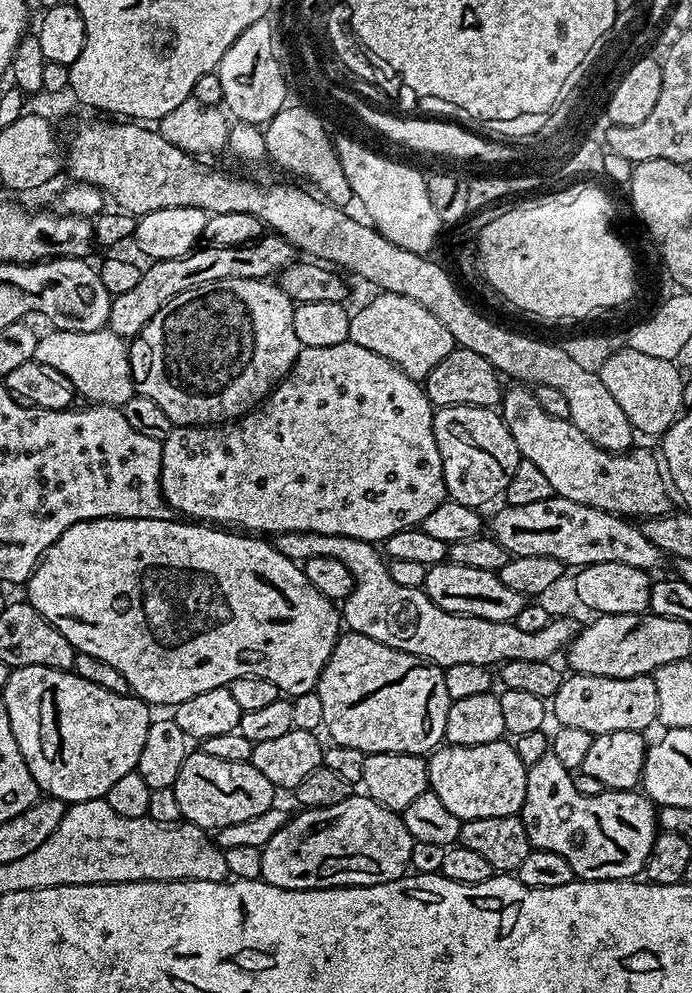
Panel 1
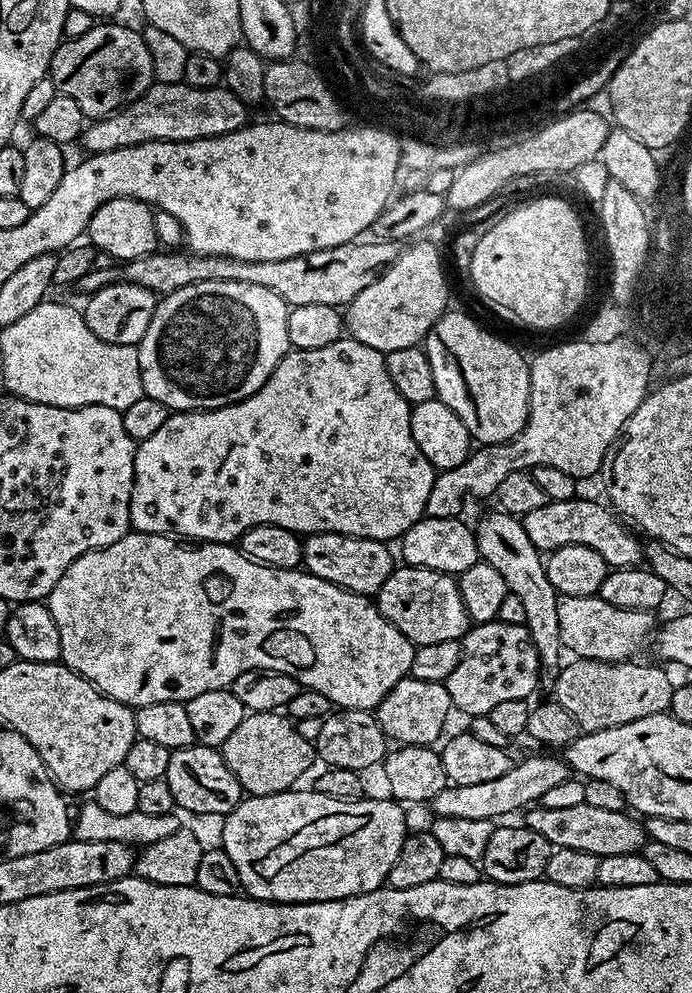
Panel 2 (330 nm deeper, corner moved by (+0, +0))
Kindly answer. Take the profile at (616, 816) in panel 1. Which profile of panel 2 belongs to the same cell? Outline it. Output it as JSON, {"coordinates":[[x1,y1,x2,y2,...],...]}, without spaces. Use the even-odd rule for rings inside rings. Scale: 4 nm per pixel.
{"coordinates":[[493,510,493,512,486,513,477,524,474,524,474,531,480,560,494,566,494,570,502,574,509,593,522,601,522,607,526,613,523,625,527,628,534,650,540,659,538,684,541,689,551,690,556,685,556,673,562,667,562,659,560,660,562,645,558,634,560,596,554,590,554,586,550,586,550,578,546,578,545,557,540,549,534,546,534,542,530,542,523,523,506,512]]}

